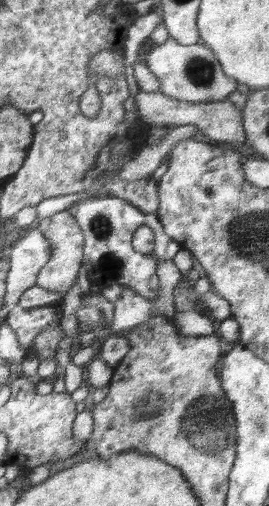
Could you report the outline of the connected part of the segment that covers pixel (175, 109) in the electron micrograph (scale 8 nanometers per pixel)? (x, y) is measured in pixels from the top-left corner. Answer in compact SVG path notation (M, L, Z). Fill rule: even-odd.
M140 90L140 93L135 98L141 121L148 123L152 128L196 125L200 136L208 141L243 144L243 146L246 144L242 112L232 102L188 103L150 90L145 90L144 92Z

